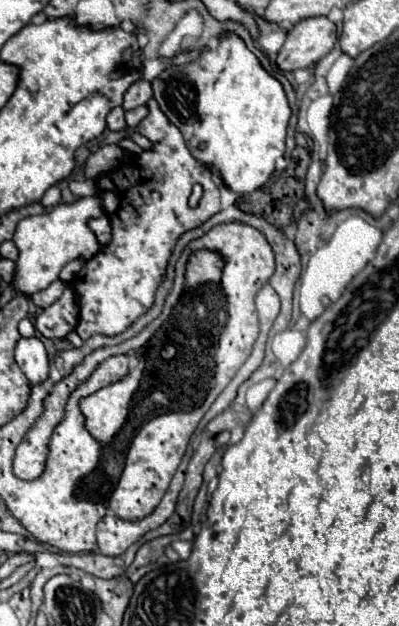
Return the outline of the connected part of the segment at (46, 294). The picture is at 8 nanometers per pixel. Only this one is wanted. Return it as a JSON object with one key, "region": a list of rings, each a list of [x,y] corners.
{"region":[[[55,280],[47,290],[41,290],[41,292],[31,294],[31,300],[33,300],[35,306],[47,308],[47,306],[51,306],[61,294],[63,294],[63,282],[61,282],[61,280]]]}

